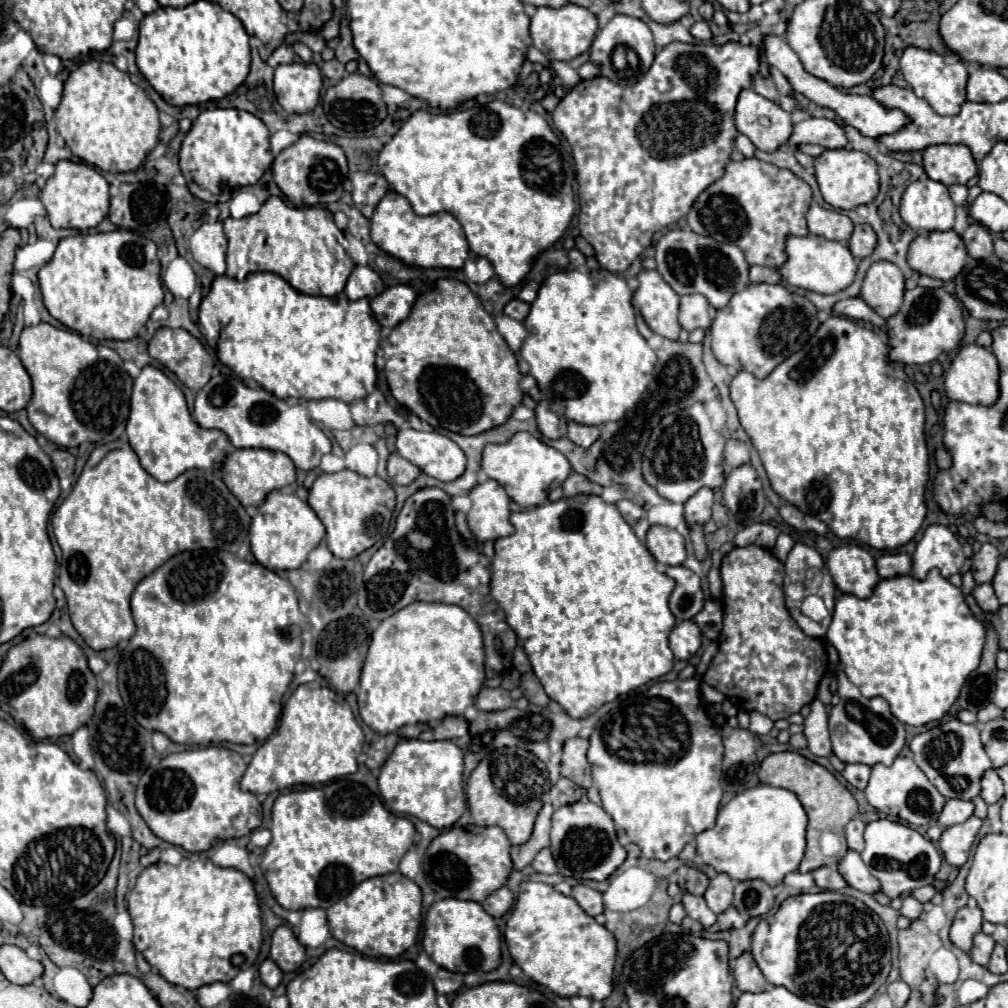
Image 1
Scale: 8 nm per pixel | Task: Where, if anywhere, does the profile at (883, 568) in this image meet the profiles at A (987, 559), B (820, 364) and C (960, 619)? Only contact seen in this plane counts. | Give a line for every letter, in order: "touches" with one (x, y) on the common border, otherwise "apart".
A: apart
B: touches (887, 551)
C: touches (895, 576)

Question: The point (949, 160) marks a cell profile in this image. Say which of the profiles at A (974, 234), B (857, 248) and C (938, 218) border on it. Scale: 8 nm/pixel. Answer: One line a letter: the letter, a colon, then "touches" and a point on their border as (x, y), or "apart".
A: apart
B: apart
C: touches (936, 180)

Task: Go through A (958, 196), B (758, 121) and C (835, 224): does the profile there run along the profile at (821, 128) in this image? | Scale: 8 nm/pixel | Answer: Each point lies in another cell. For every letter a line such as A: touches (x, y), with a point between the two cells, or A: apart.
A: apart
B: touches (791, 134)
C: apart

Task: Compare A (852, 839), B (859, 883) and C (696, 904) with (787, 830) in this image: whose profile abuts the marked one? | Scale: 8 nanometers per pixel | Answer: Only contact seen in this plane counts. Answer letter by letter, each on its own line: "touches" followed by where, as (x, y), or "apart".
A: apart
B: apart
C: apart

